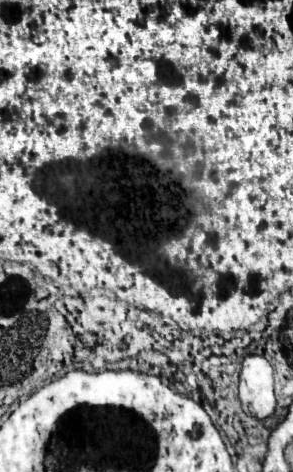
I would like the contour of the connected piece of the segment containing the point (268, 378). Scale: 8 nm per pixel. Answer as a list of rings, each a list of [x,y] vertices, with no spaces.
[[[247,355],[243,359],[241,375],[239,375],[239,401],[247,415],[257,419],[265,419],[275,411],[275,395],[273,395],[273,375],[269,375],[269,363],[261,355]]]

